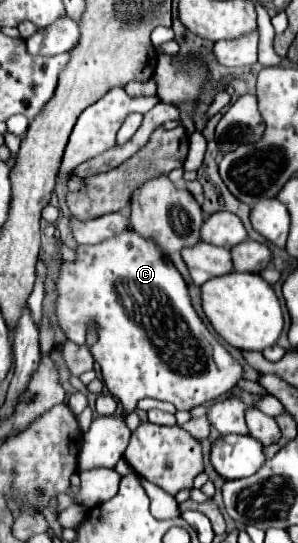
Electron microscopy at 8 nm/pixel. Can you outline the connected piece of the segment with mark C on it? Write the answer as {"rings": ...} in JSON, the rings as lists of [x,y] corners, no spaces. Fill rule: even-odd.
{"rings":[[[134,230],[110,238],[108,242],[96,246],[78,246],[76,262],[64,262],[58,278],[58,300],[56,312],[60,328],[68,340],[84,346],[86,344],[86,322],[90,318],[98,324],[98,344],[90,346],[94,360],[102,368],[104,384],[124,406],[124,414],[136,410],[140,398],[158,398],[172,402],[176,410],[192,410],[204,402],[210,402],[226,392],[230,392],[238,380],[242,380],[242,366],[228,354],[224,346],[210,334],[202,318],[196,314],[188,286],[182,274],[168,262],[160,258],[160,250],[152,242],[144,242]]]}

